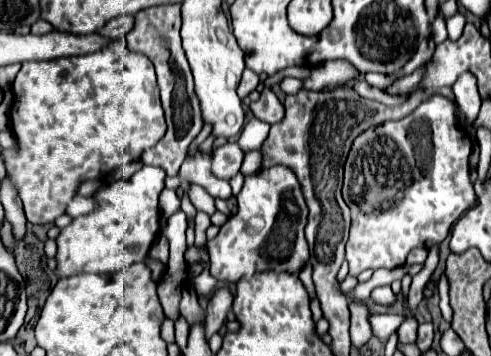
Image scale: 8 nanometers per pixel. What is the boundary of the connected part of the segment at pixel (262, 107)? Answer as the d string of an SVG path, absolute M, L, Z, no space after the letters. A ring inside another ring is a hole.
M265 88L265 90L261 92L261 98L251 104L251 110L253 110L253 114L255 114L259 120L263 120L263 122L267 122L267 124L277 124L277 122L281 122L283 116L285 116L283 104L279 102L279 98L277 98L269 88Z

